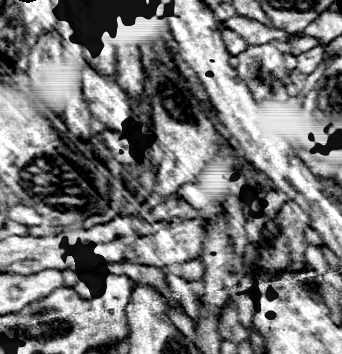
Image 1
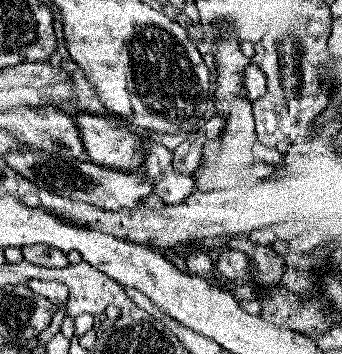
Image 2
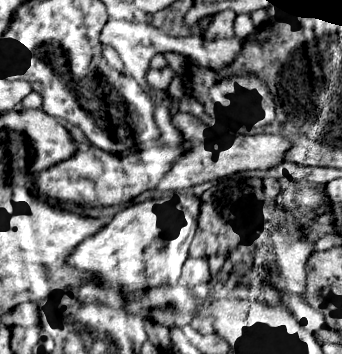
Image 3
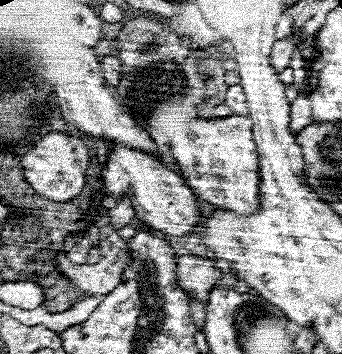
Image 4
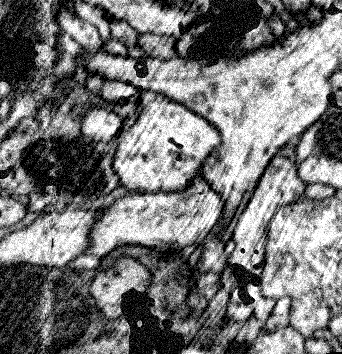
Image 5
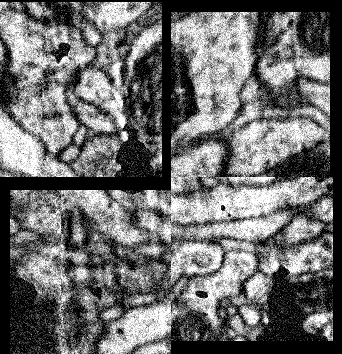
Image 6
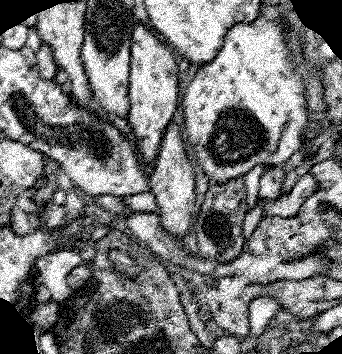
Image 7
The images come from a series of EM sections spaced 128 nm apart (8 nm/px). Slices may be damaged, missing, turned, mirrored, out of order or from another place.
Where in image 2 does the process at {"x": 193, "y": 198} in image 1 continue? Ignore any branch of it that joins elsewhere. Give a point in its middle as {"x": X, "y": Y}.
{"x": 174, "y": 189}

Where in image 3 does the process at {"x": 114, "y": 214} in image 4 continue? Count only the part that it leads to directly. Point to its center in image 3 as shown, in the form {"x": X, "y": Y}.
{"x": 191, "y": 127}

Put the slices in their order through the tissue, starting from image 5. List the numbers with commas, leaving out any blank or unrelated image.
5, 4, 3, 7, 6, 2, 1

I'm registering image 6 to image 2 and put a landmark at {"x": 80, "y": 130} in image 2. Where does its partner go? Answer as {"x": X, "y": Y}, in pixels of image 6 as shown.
{"x": 249, "y": 142}

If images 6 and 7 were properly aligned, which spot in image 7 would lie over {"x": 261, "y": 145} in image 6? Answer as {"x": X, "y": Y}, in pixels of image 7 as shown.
{"x": 154, "y": 66}

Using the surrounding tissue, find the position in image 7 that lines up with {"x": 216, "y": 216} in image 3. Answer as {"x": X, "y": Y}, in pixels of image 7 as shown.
{"x": 232, "y": 209}

